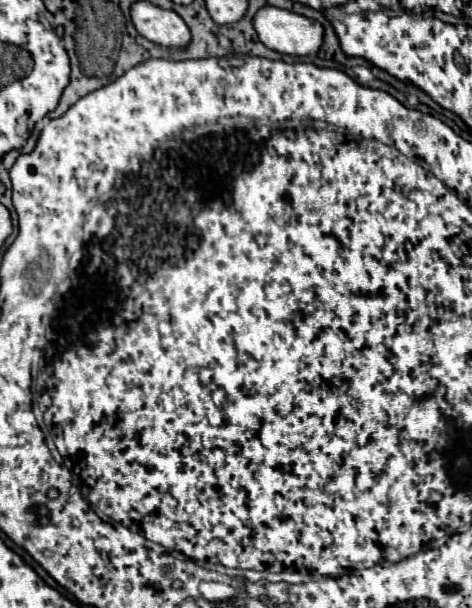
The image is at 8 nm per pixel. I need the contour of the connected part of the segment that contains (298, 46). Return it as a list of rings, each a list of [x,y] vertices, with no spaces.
[[[266,6],[256,14],[254,28],[260,42],[280,54],[316,54],[324,42],[324,26],[320,22],[274,6]]]

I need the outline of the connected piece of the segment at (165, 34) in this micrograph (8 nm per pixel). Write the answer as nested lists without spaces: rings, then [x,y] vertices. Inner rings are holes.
[[[150,2],[132,4],[132,22],[136,30],[150,42],[166,48],[186,48],[190,44],[190,28],[174,10],[162,10]]]

